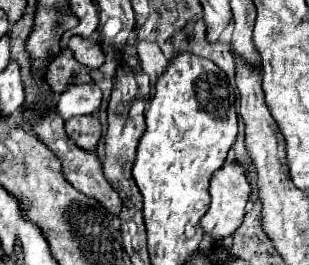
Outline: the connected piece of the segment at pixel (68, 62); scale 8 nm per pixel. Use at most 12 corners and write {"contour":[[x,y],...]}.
{"contour":[[64,48],[52,58],[46,82],[56,94],[92,82],[90,70]]}

